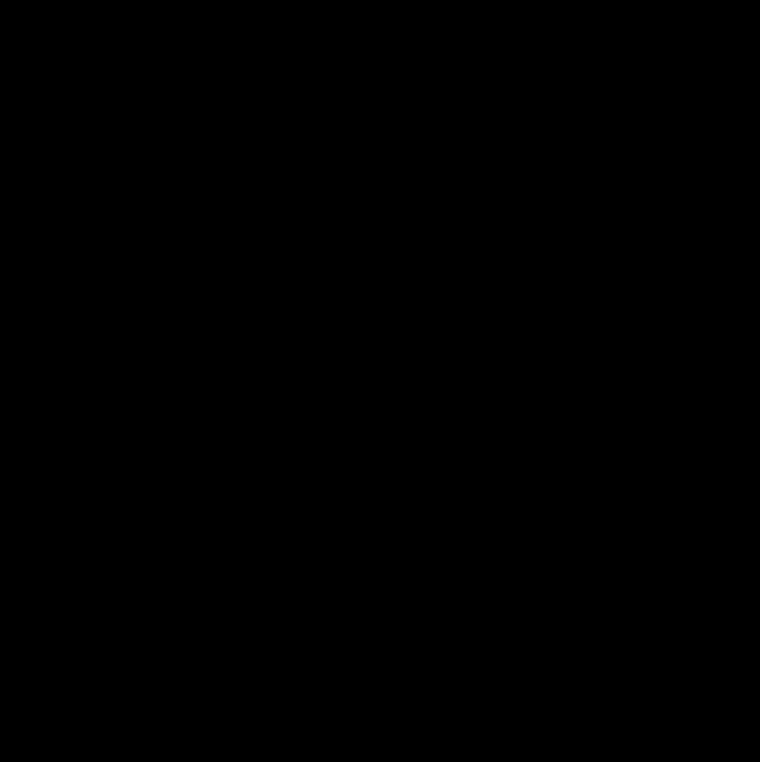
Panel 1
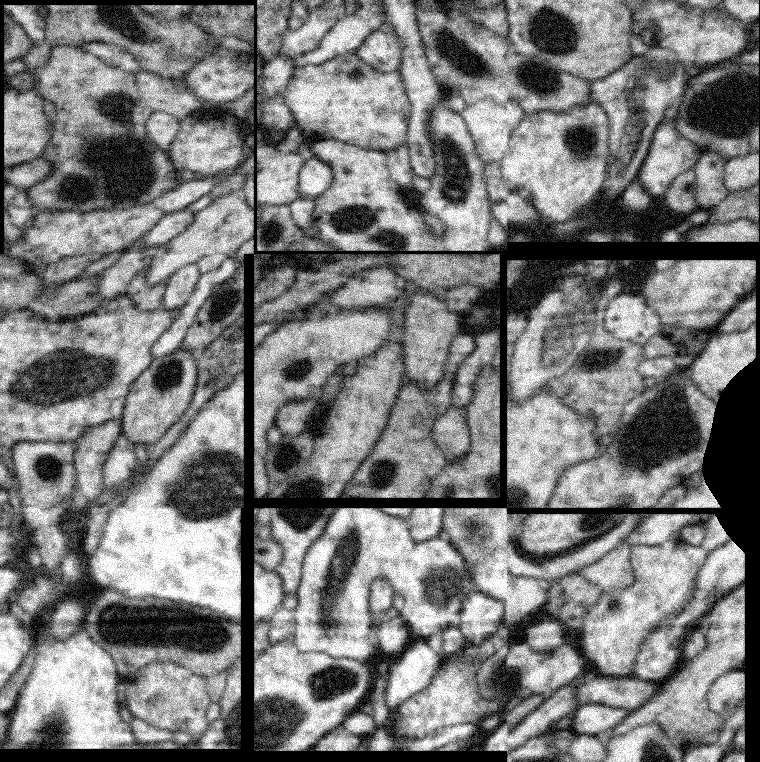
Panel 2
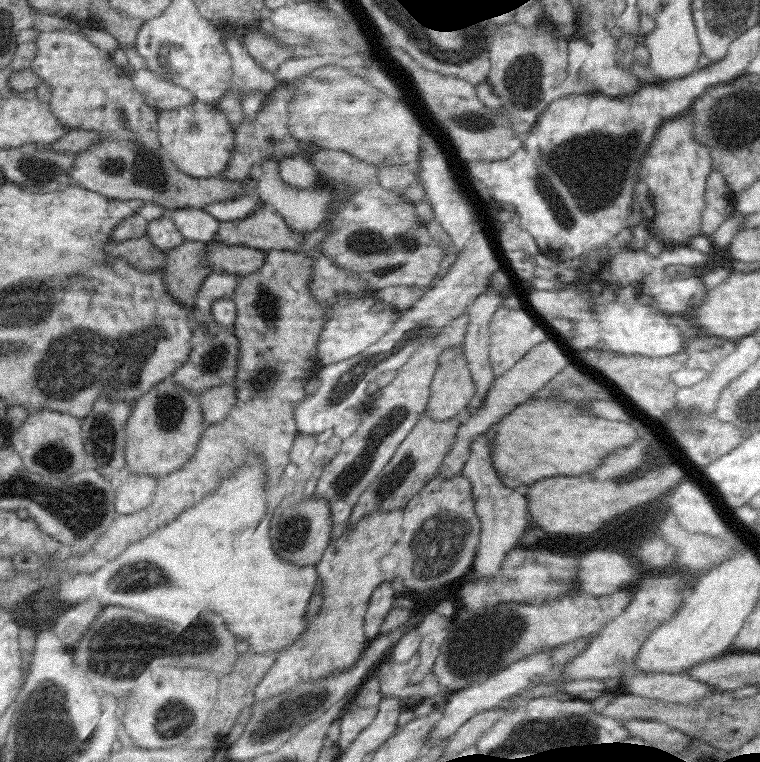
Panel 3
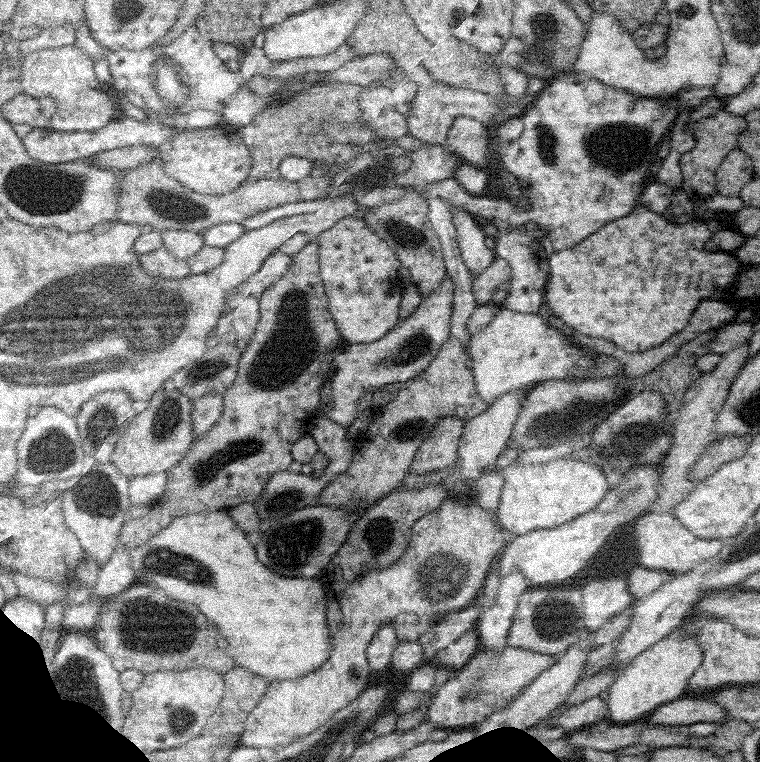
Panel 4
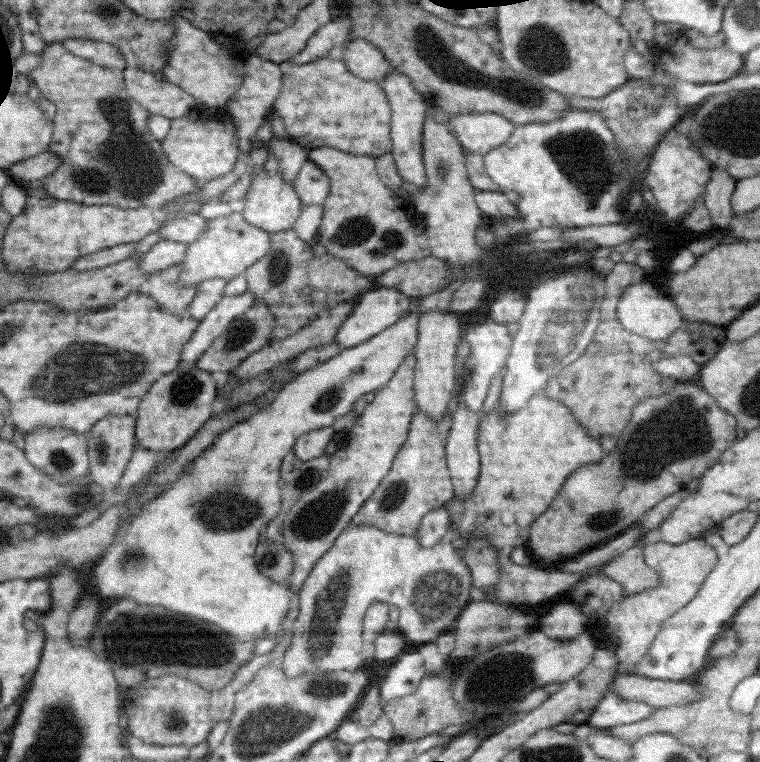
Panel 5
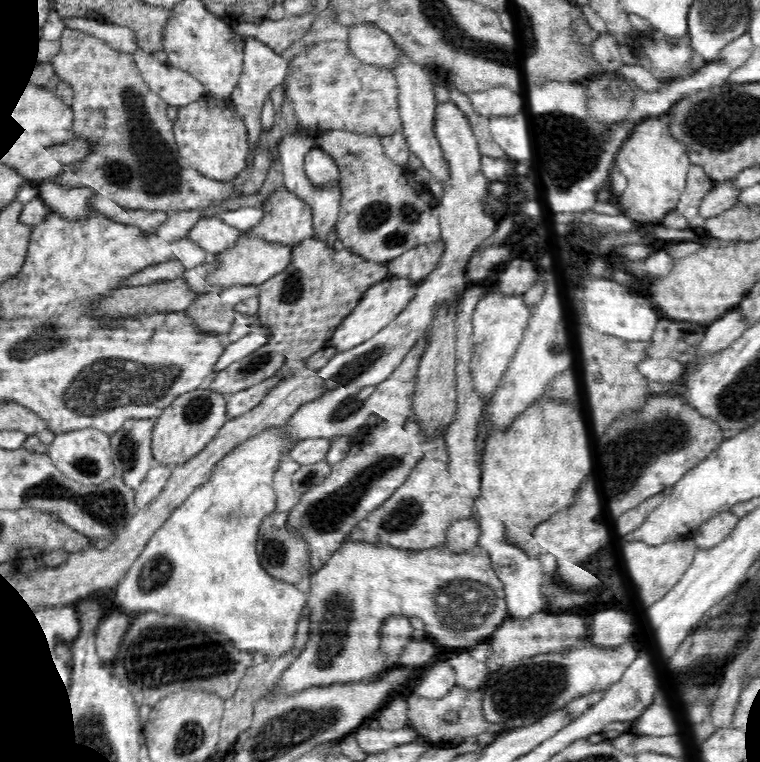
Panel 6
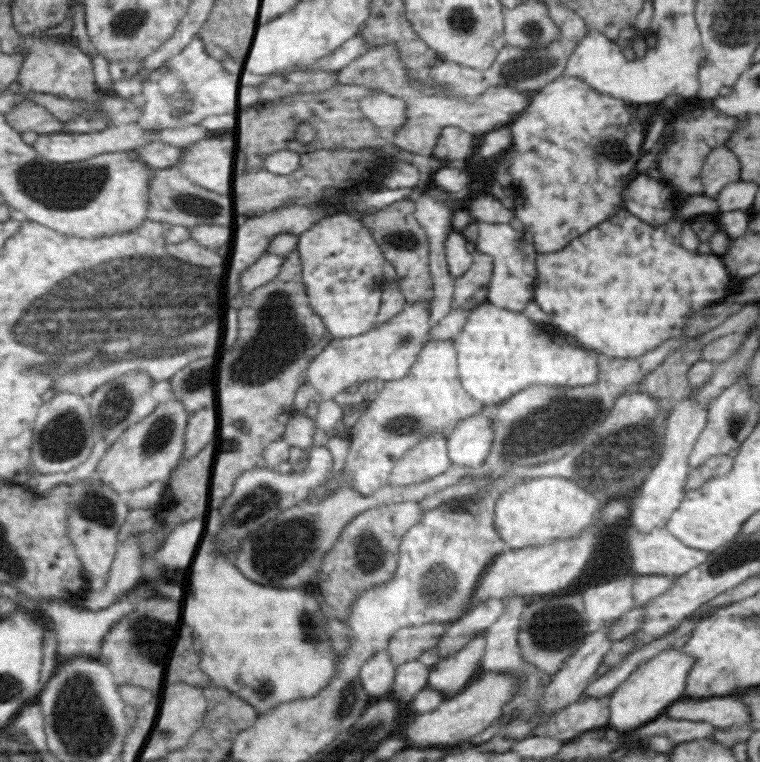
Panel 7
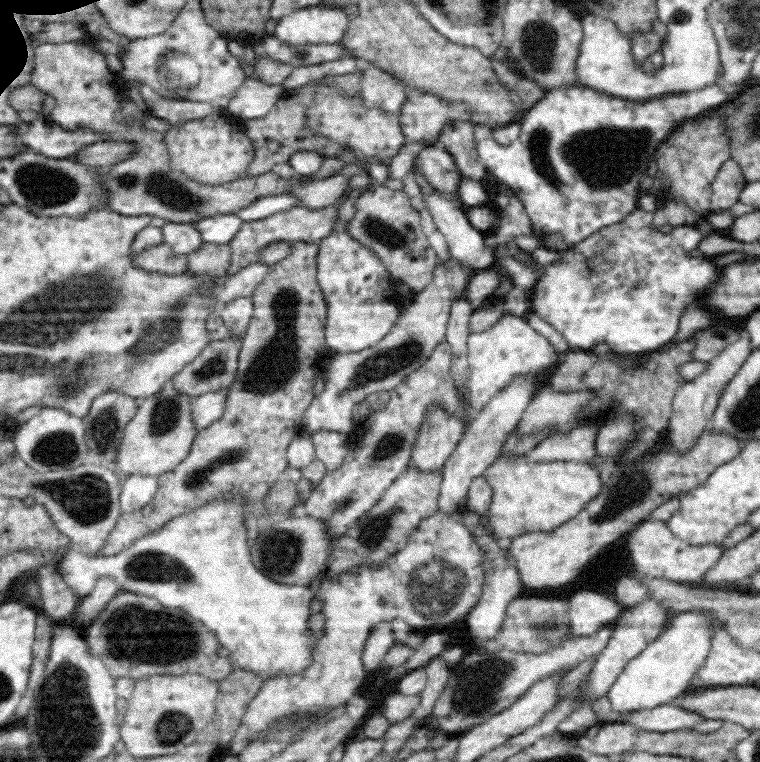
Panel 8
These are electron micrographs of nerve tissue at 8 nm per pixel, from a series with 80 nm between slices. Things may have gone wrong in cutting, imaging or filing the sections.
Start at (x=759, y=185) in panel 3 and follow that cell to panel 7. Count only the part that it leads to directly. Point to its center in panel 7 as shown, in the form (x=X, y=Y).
(x=738, y=197)

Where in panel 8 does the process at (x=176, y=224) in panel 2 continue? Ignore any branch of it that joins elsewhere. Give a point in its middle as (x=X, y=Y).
(x=220, y=229)

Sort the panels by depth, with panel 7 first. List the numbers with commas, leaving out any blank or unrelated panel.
7, 4, 8, 3, 6, 5, 2

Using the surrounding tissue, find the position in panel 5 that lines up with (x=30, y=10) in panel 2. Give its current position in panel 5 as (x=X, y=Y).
(x=25, y=11)

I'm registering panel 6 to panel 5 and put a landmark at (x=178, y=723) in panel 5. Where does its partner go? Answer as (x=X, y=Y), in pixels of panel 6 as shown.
(x=193, y=739)

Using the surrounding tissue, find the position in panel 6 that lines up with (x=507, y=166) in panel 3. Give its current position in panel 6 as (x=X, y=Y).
(x=516, y=122)

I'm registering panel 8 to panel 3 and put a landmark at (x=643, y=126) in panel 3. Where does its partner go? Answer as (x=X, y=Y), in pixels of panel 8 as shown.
(x=657, y=125)

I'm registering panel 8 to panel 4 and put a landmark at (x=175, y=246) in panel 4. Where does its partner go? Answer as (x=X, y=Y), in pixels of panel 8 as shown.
(x=182, y=238)

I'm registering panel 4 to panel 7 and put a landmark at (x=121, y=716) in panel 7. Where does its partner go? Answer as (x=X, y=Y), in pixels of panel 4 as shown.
(x=117, y=700)

